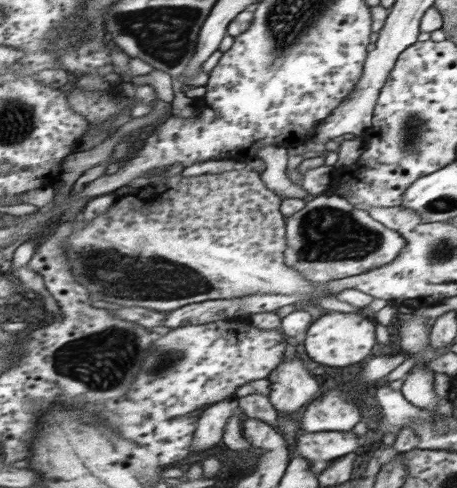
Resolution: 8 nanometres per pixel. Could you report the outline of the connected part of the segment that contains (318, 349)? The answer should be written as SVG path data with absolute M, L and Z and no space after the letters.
M328 312L310 322L306 329L305 339L302 345L306 349L306 355L320 365L328 367L346 367L352 363L362 361L366 355L370 355L376 339L374 339L374 325L364 319L360 313Z

